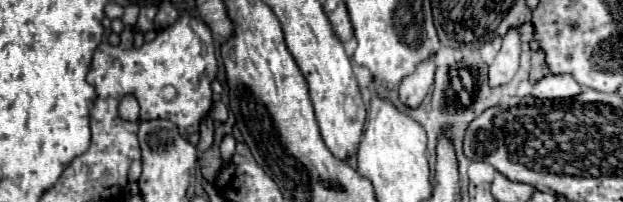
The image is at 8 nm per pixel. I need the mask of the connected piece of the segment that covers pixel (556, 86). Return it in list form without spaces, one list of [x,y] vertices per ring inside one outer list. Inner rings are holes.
[[[547,75],[533,85],[531,95],[539,99],[563,99],[581,93],[581,85],[569,75]]]

